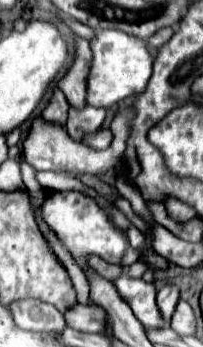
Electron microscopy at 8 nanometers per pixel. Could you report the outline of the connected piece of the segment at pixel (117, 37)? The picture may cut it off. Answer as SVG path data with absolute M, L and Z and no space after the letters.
M101 29L91 39L91 69L87 77L87 93L85 103L93 107L111 107L125 97L139 95L145 91L147 81L151 77L153 57L147 49L147 43L139 37L125 35L123 31L115 29Z

